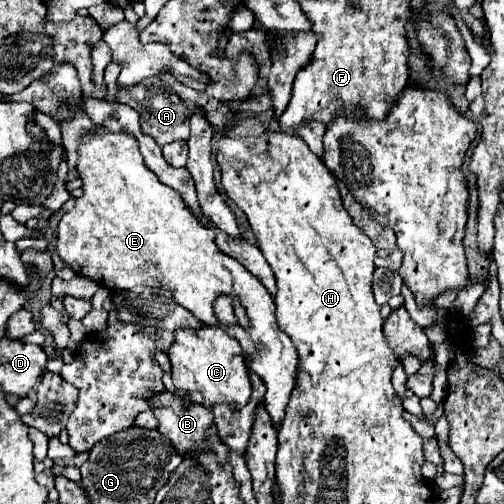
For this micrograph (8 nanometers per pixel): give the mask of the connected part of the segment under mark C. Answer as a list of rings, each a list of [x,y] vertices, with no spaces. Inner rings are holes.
[[[221,295],[215,301],[215,317],[219,319],[219,325],[203,323],[199,329],[175,329],[175,341],[169,349],[171,379],[177,391],[201,391],[205,407],[213,407],[217,403],[237,403],[237,407],[243,407],[251,397],[251,383],[239,342],[225,333],[229,325],[237,323],[231,297]]]

